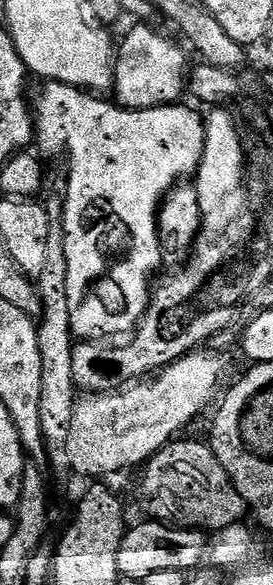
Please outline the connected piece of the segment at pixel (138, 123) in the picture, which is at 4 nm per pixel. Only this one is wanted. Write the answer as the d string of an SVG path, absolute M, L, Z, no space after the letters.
M46 82L41 85L42 93L32 100L32 115L34 117L34 140L39 153L47 152L50 156L58 156L66 148L66 156L70 159L70 173L66 176L66 196L62 200L62 233L64 234L64 258L68 258L68 318L70 319L70 331L75 337L86 342L98 342L102 336L118 336L121 332L130 334L138 327L142 316L150 305L152 295L152 281L155 279L154 271L164 264L162 251L162 239L158 236L158 213L167 192L179 182L193 177L198 170L198 163L204 154L204 142L206 141L206 125L203 117L197 116L190 108L185 108L185 103L175 102L162 104L158 108L119 108L117 103L106 98L99 98L89 91L74 88L71 84Z

